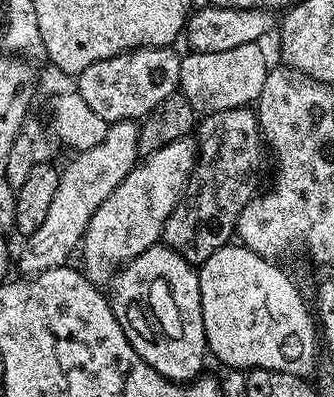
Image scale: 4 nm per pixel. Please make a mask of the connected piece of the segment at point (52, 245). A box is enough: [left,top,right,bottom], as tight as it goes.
[19,121,140,275]

